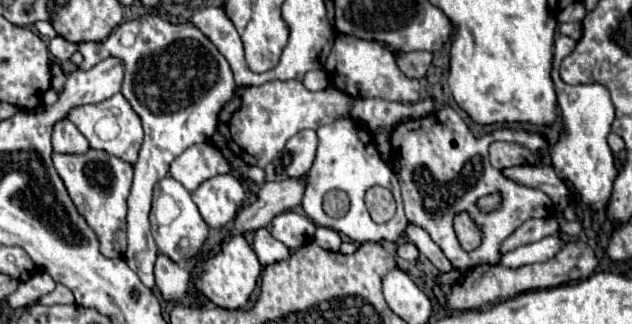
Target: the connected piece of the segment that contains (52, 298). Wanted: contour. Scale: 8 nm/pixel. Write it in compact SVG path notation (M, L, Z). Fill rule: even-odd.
M57 284L57 288L47 294L47 296L41 296L37 300L37 304L45 304L45 306L55 306L55 304L75 304L75 298L71 294L71 290L63 284Z

